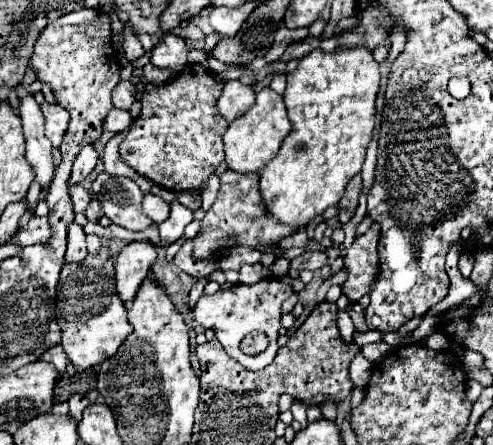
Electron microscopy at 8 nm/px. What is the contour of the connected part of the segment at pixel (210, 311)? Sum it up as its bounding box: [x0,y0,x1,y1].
[195,277,293,371]

